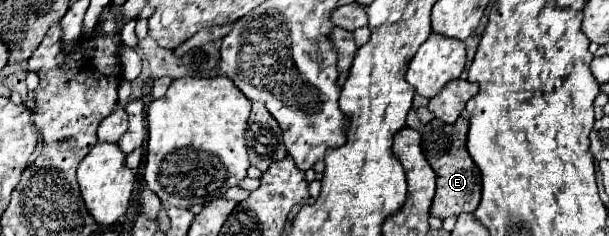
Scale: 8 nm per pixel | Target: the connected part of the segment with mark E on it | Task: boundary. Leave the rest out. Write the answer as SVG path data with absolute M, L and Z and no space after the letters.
M460 117L456 123L448 125L438 119L432 119L422 129L422 151L436 173L436 195L430 207L430 215L438 219L446 219L460 213L470 213L480 203L480 171L470 159L466 151L466 133L468 133L468 119Z

